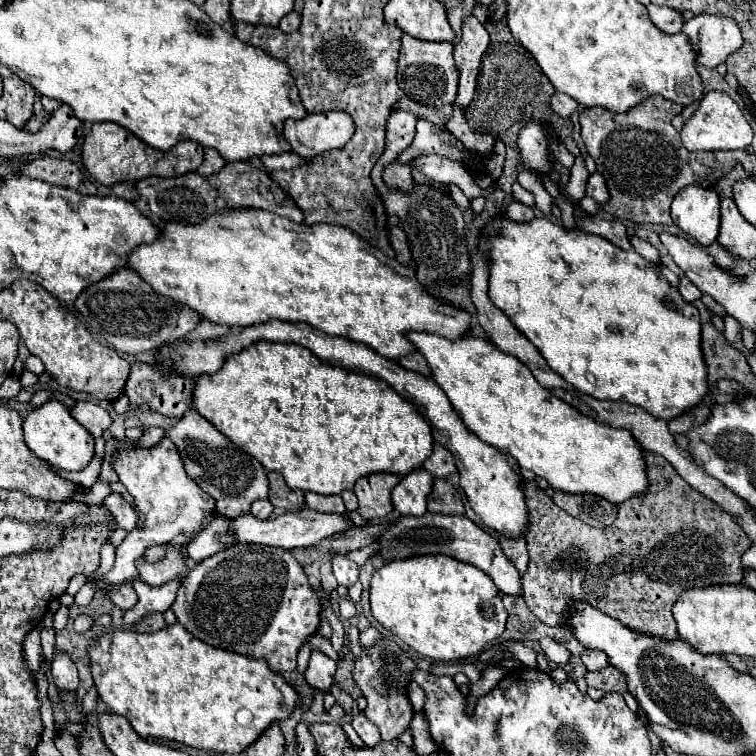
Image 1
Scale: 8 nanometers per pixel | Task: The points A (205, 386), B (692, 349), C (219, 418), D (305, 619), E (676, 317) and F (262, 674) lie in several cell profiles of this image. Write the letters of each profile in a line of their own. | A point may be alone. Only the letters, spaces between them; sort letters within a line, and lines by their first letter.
A C
B E
D
F

